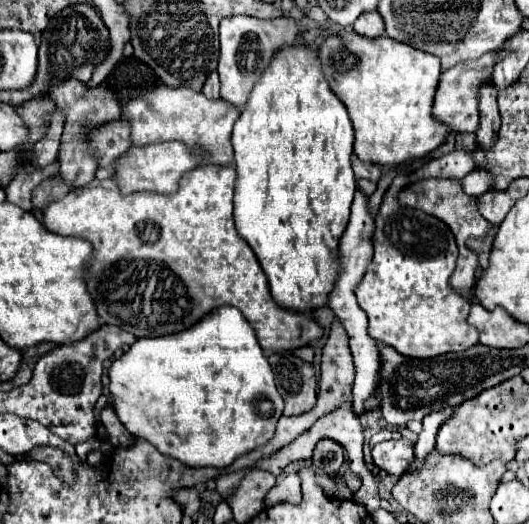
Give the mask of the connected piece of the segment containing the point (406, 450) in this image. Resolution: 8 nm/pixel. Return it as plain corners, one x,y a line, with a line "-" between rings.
405,438
387,440
373,446
373,462
393,476
401,476
413,458
413,444

